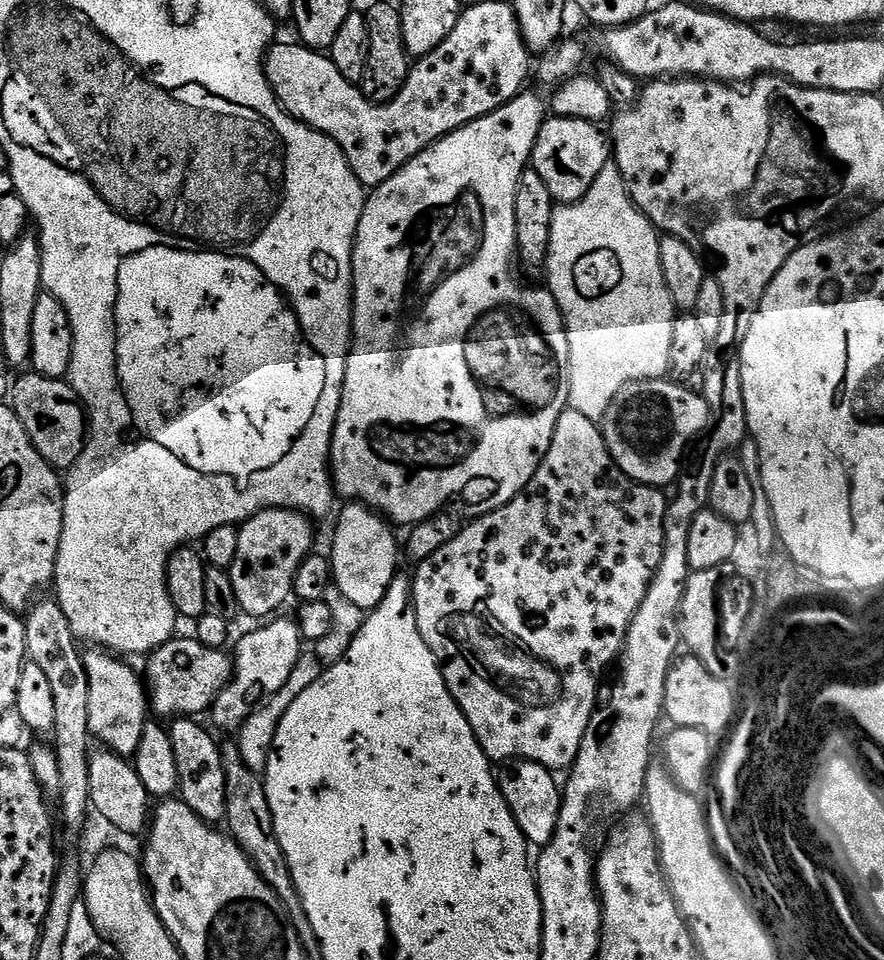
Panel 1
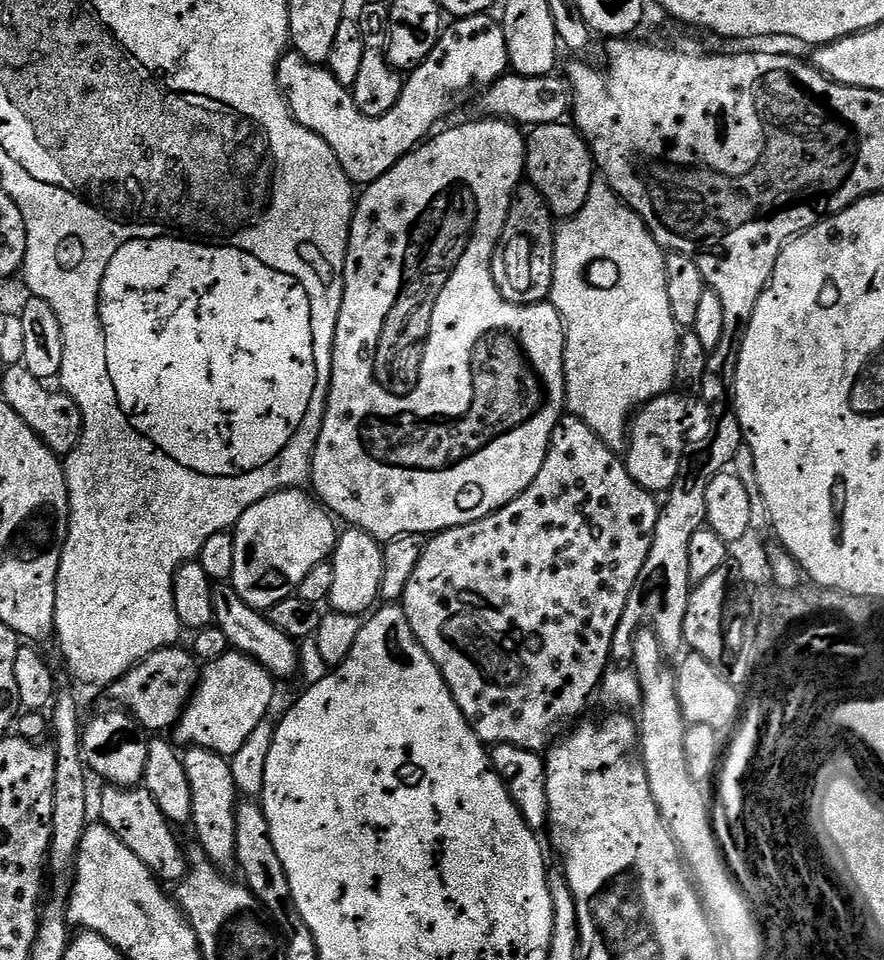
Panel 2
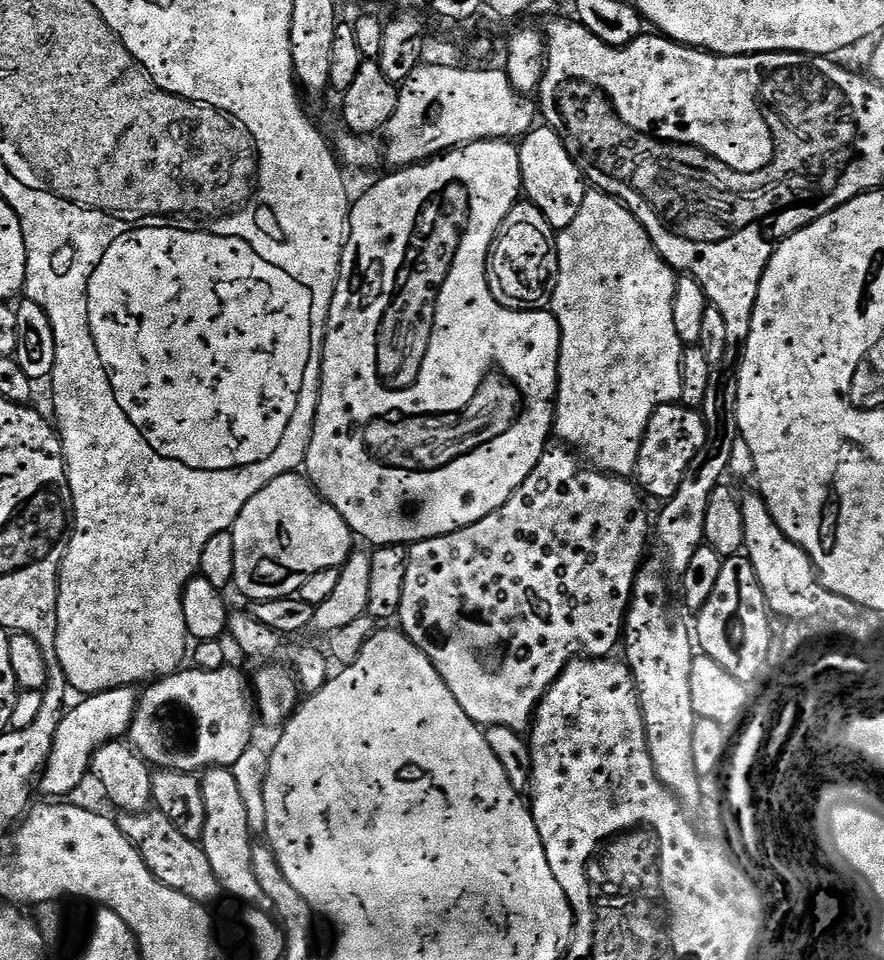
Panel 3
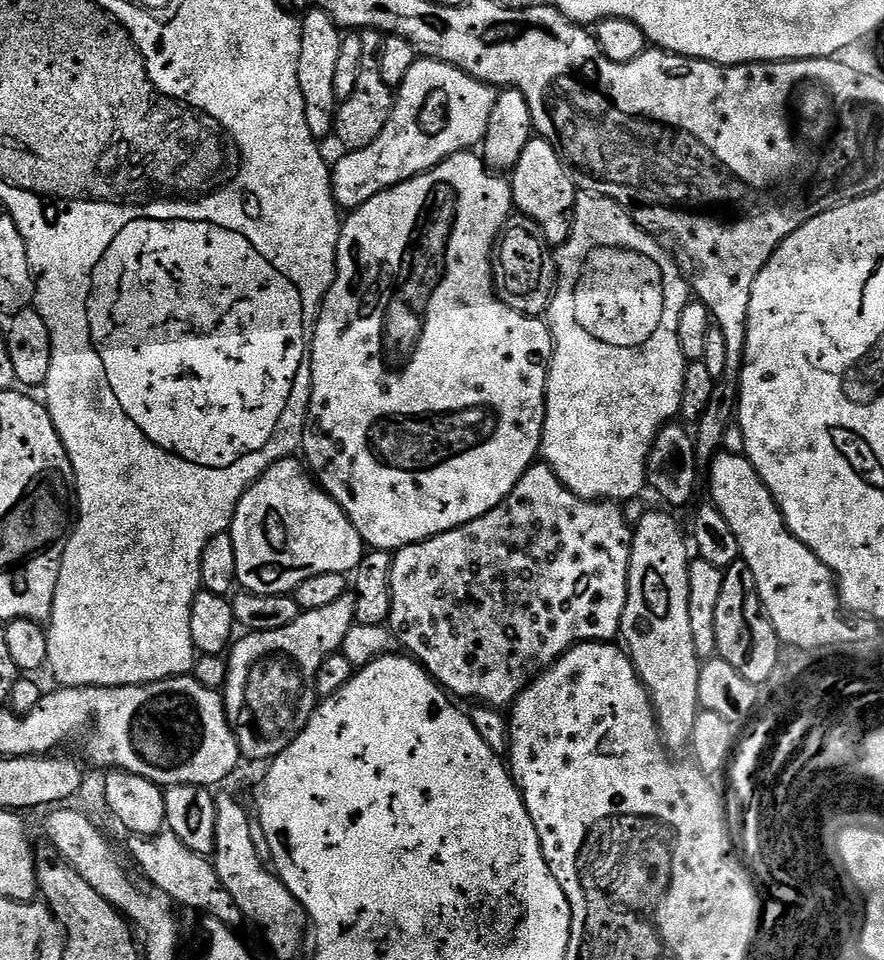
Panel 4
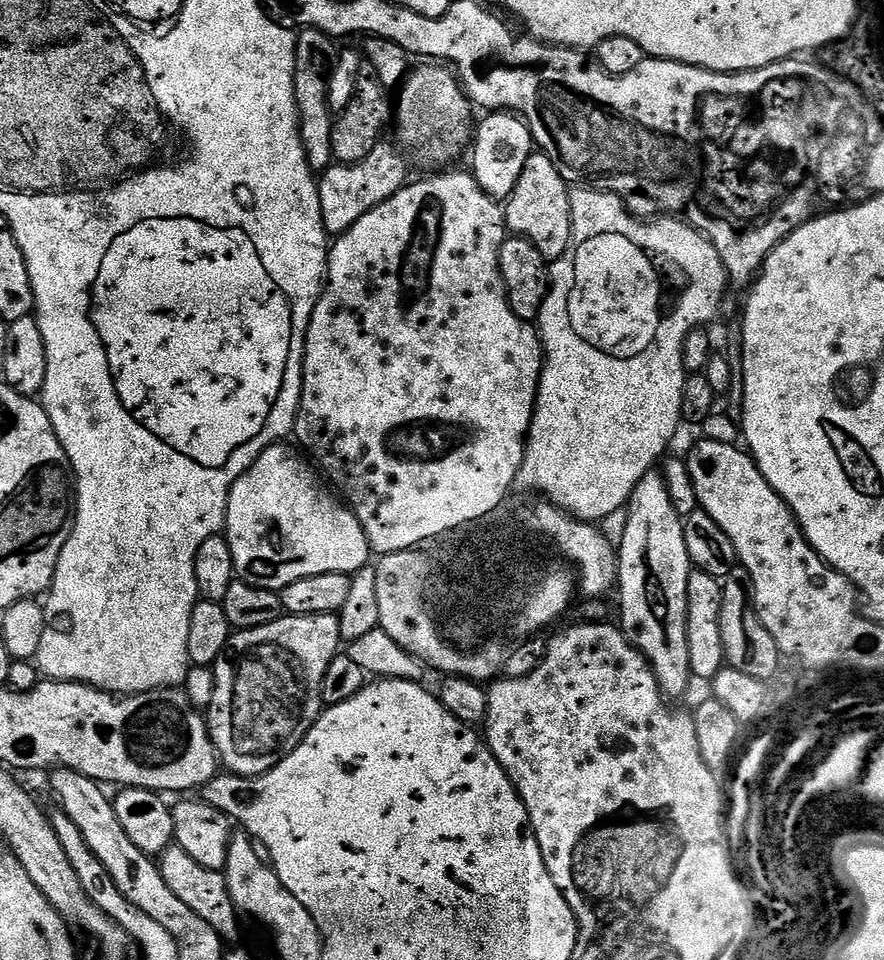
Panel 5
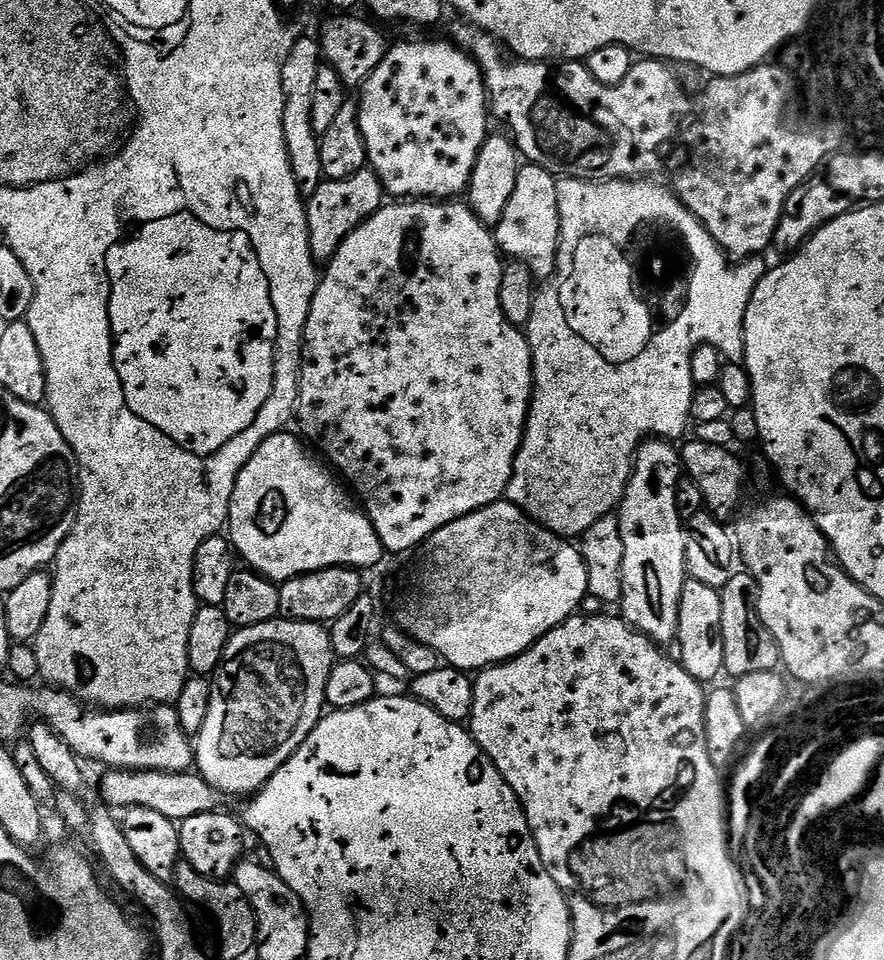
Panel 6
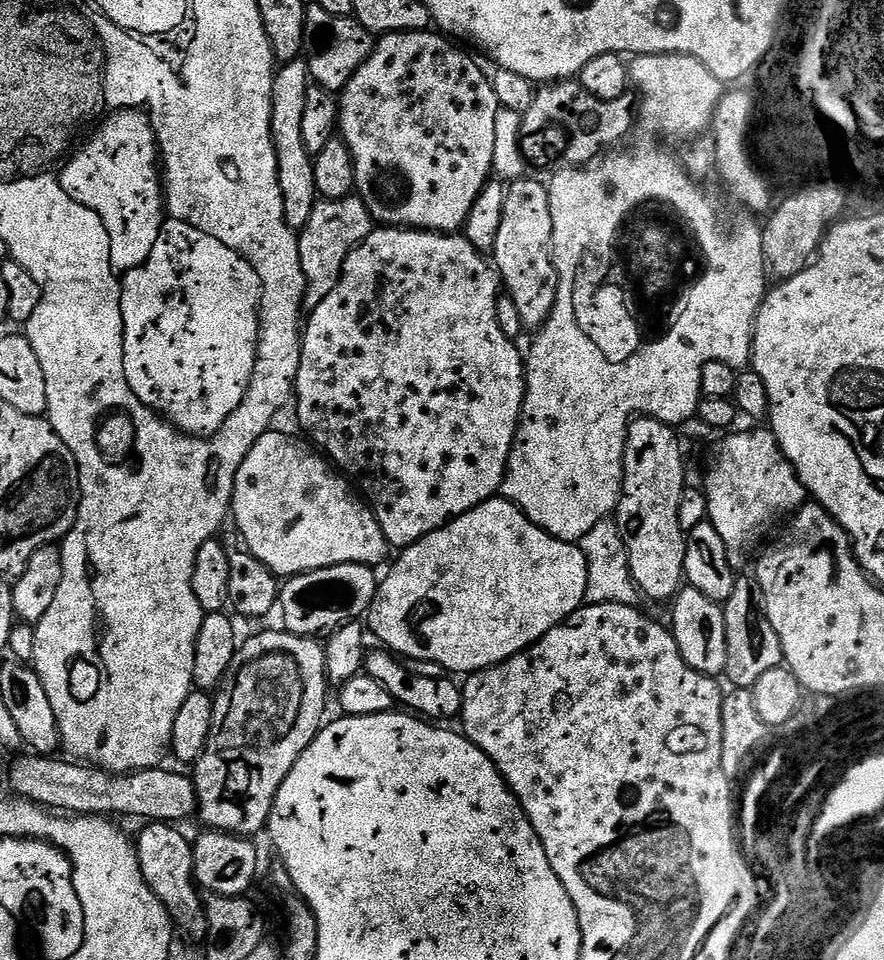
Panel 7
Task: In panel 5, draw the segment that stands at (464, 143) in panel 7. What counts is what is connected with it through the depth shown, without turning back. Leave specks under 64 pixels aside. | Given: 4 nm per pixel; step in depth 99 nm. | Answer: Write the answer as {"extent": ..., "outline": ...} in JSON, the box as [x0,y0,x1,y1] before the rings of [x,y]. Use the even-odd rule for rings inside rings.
{"extent":[394,62,474,164],"outline":[[[424,62],[421,65],[421,68],[413,67],[403,77],[404,89],[400,92],[400,105],[396,104],[394,108],[395,139],[409,153],[412,151],[424,156],[427,152],[432,152],[433,162],[444,164],[448,160],[448,152],[456,156],[460,147],[469,143],[470,133],[474,128],[474,108],[451,67],[441,66],[436,62]],[[444,132],[448,132],[448,148],[444,145]]]}

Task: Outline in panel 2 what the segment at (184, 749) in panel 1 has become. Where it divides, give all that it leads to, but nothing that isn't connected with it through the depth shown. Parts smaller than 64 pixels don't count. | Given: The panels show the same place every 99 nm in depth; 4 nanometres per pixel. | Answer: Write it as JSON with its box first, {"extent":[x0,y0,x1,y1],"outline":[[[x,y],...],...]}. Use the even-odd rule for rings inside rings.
{"extent":[182,747,238,870],"outline":[[[189,747],[182,759],[186,766],[186,778],[190,781],[192,795],[192,819],[190,828],[196,831],[199,851],[208,855],[208,859],[221,870],[236,868],[236,805],[238,793],[231,763],[205,748]]]}

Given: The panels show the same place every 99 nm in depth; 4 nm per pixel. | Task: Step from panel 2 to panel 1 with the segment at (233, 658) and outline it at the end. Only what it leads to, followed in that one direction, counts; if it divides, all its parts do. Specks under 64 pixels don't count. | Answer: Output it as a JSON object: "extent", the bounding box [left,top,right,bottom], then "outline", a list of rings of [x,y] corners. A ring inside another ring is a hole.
{"extent":[210,616,306,730],"outline":[[[279,616],[261,623],[264,624],[261,628],[246,633],[237,642],[232,677],[210,709],[210,717],[218,727],[239,730],[255,708],[260,707],[267,697],[282,690],[282,685],[286,678],[290,678],[294,666],[298,666],[298,658],[306,648],[306,641],[300,634],[300,625],[295,619],[287,620],[286,617]]]}

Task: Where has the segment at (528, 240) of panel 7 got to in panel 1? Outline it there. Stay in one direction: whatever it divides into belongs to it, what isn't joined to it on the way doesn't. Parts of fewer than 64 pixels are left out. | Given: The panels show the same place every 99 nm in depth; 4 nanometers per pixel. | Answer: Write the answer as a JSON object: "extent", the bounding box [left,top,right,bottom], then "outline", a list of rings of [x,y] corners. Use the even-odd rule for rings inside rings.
{"extent":[530,115,610,205],"outline":[[[557,115],[545,119],[540,127],[530,166],[546,182],[546,190],[550,190],[557,205],[577,204],[610,162],[610,140],[600,133],[600,128],[599,123],[590,120]]]}

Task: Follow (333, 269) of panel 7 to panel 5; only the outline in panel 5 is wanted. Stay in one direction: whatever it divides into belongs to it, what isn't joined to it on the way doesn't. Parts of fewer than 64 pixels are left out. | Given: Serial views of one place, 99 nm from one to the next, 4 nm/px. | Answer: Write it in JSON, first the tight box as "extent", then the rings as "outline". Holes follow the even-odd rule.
{"extent":[319,142,409,234],"outline":[[[382,142],[357,164],[333,163],[332,167],[327,168],[319,177],[322,222],[330,234],[348,232],[350,226],[358,222],[358,218],[362,218],[405,187],[409,179],[408,164],[404,161],[405,153],[395,143],[392,144]]]}

